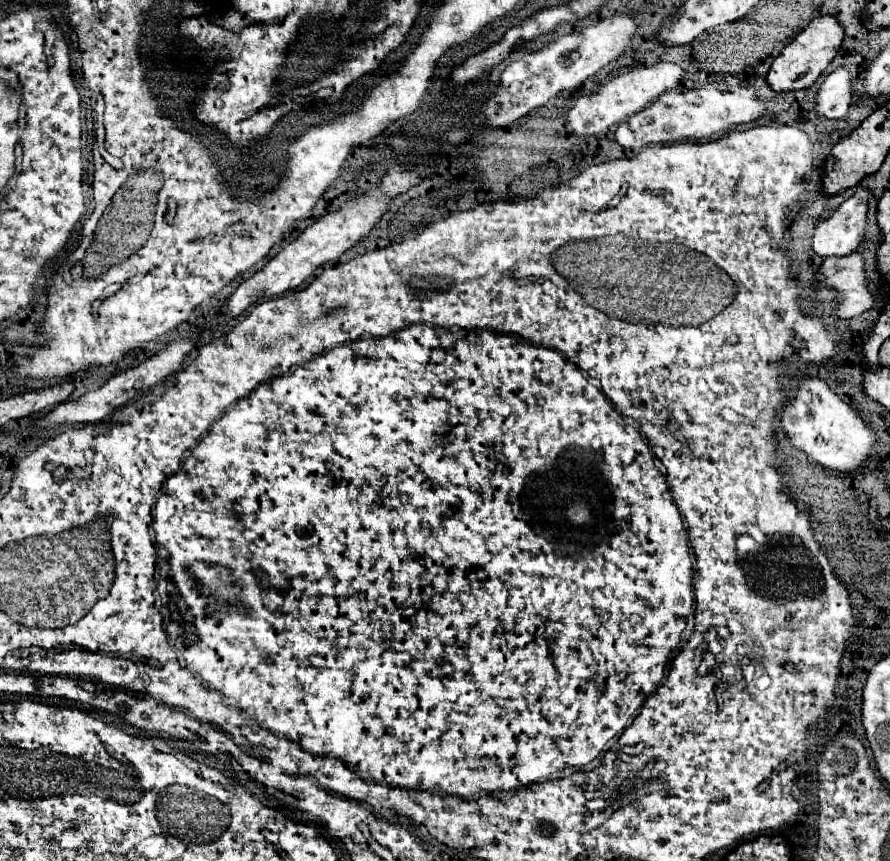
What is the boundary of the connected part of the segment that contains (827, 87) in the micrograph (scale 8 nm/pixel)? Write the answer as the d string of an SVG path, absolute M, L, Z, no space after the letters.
M839 67L827 75L817 95L817 115L841 119L853 105L853 75L847 67Z

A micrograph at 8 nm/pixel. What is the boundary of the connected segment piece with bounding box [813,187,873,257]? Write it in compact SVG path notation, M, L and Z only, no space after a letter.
M863 187L857 189L829 219L815 227L813 249L821 257L829 255L849 255L857 251L865 239L867 229L867 203L873 197L873 191Z

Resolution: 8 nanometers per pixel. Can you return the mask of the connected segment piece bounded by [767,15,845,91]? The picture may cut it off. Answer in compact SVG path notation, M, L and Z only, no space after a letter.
M833 15L815 17L801 33L797 33L797 37L773 61L771 71L767 75L767 83L775 91L811 87L819 79L819 75L827 69L827 65L833 61L833 57L839 53L843 37L845 37L845 29Z

